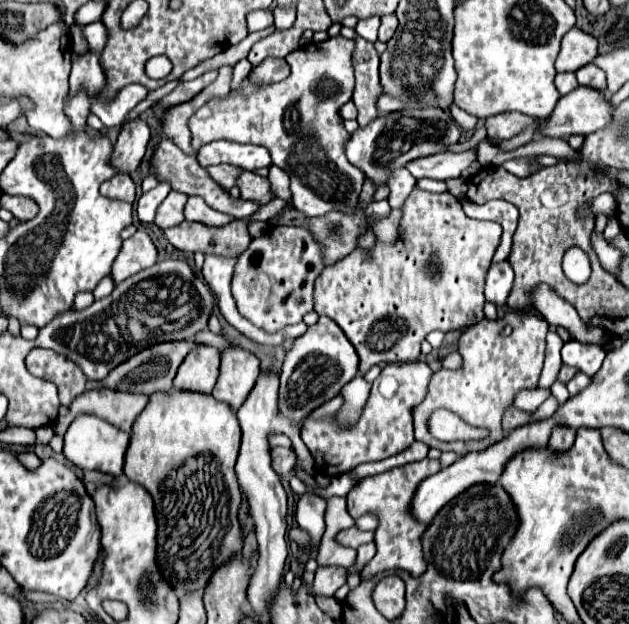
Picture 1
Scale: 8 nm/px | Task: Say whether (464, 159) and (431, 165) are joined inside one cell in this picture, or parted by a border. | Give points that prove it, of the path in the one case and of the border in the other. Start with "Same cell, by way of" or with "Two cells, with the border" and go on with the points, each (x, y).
Same cell, by way of (436, 159)

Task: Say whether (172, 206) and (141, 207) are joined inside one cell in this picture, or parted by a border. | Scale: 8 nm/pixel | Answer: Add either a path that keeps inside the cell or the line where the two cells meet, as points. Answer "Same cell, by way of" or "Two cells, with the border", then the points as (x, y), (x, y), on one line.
Two cells, with the border (154, 227), (158, 208), (172, 191)

